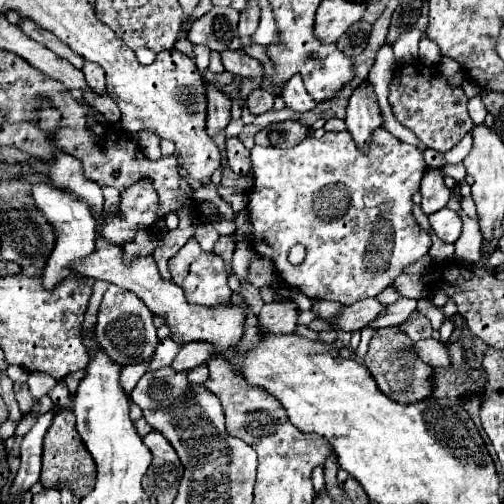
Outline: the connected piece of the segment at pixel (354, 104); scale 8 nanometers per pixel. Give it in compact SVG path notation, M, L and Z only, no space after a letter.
M365 83L363 87L357 87L353 91L347 105L345 123L359 151L369 149L373 131L381 127L381 109L377 105L377 97L373 93L371 83Z

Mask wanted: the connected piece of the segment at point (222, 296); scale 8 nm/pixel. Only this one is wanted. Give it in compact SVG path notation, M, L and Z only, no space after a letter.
M189 239L179 253L169 261L171 277L173 281L185 291L185 297L189 303L213 307L217 303L227 303L231 299L231 289L227 285L227 273L223 259L213 251L203 251L195 239Z

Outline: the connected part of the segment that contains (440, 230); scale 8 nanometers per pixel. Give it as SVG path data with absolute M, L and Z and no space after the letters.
M449 207L429 215L429 223L433 227L433 231L445 241L445 243L455 243L461 235L461 229L463 229L463 223L461 223L461 217L451 211Z

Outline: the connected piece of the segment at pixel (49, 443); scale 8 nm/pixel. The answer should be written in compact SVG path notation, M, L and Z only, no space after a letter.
M61 409L61 411L55 415L53 425L49 427L49 431L47 431L47 435L45 435L41 483L43 483L43 487L49 487L49 489L69 485L69 489L71 489L77 497L85 497L85 495L91 493L93 487L95 487L95 461L93 461L93 457L89 455L87 447L83 445L83 439L77 435L75 415L73 415L71 409Z

